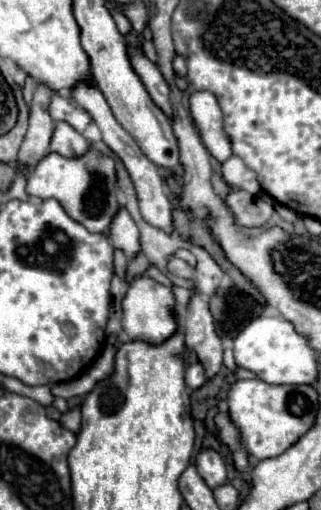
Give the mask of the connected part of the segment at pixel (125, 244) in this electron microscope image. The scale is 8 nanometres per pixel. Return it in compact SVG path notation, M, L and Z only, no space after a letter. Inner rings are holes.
M120 210L116 214L116 220L112 220L112 228L110 228L110 238L112 238L112 246L124 250L124 254L130 258L140 250L140 242L138 242L138 228L134 224L134 220L128 216L126 210Z

